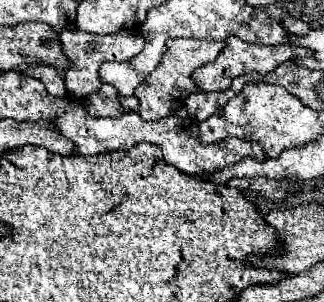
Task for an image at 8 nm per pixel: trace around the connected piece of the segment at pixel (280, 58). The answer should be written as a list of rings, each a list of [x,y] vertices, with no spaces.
[[[228,37],[224,49],[218,53],[214,63],[206,63],[206,65],[198,67],[192,73],[192,79],[198,85],[198,93],[216,93],[216,91],[224,91],[226,87],[230,87],[232,79],[242,75],[242,73],[248,73],[248,71],[268,73],[268,71],[276,69],[280,63],[290,61],[294,57],[304,57],[306,53],[308,51],[304,47],[296,47],[290,43],[284,43],[284,45],[252,45],[252,43],[246,43],[238,37]]]

